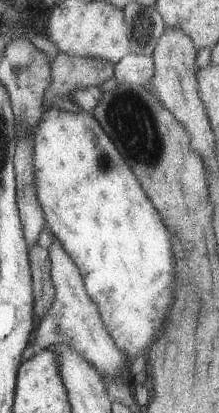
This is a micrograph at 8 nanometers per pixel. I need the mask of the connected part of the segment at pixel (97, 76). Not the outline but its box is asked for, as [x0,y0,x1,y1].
[44,52,114,106]

